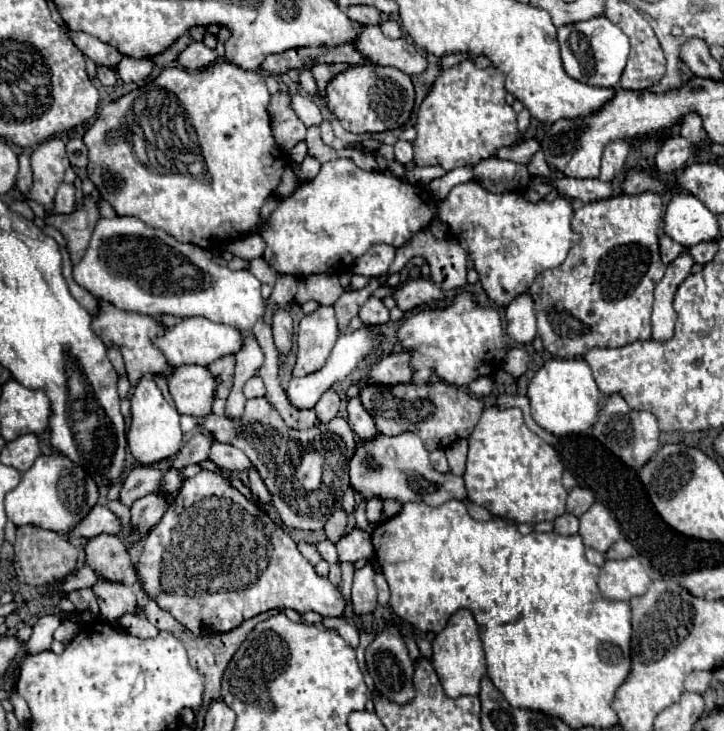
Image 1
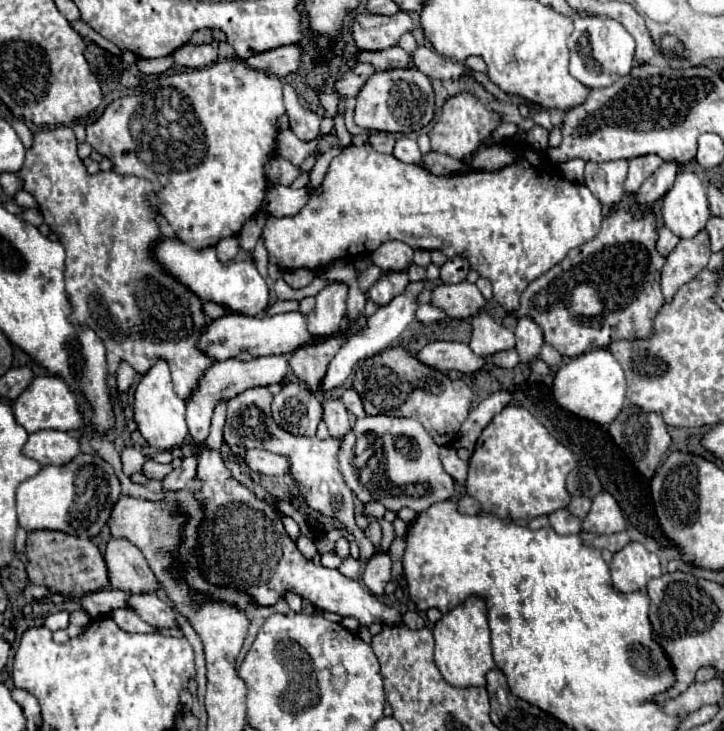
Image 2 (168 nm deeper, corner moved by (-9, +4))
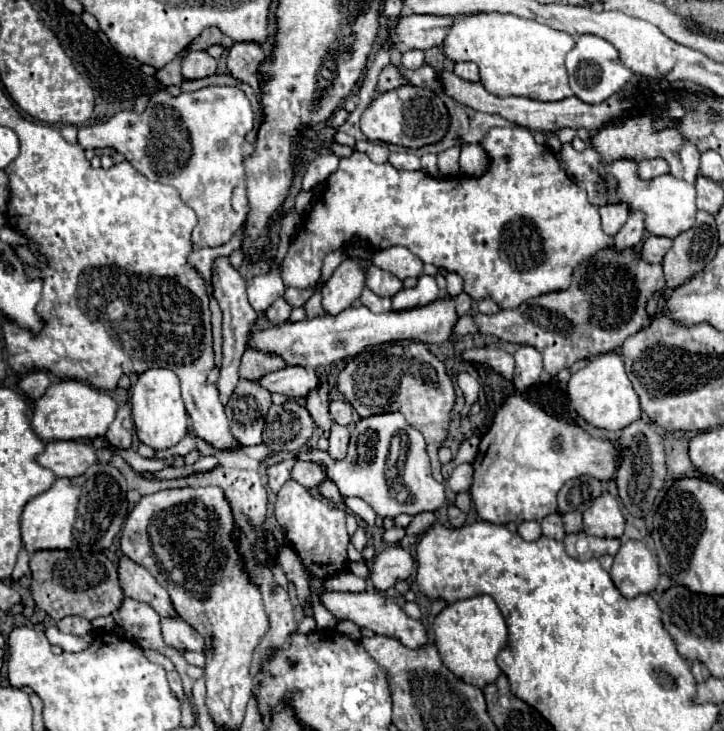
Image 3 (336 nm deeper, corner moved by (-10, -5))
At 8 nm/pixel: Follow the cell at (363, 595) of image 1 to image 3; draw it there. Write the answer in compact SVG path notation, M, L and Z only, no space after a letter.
M395 544L375 556L369 578L375 590L385 592L391 586L395 586L395 582L407 580L413 574L413 564L413 556L405 548Z

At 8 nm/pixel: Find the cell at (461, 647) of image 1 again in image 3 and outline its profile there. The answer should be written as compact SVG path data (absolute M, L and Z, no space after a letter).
M481 594L459 600L441 610L433 622L433 642L439 650L443 666L447 666L459 680L485 688L501 674L495 658L507 644L507 626L495 600Z

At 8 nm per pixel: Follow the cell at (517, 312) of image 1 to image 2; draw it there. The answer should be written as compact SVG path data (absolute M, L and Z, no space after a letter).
M522 317L516 325L516 353L520 355L522 363L530 363L538 357L540 347L544 345L542 329L530 319Z

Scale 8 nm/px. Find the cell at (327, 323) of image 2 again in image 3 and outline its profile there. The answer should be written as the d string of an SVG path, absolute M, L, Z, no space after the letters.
M347 258L327 280L327 284L321 290L323 296L323 310L329 316L335 316L347 308L351 308L353 300L361 296L361 290L365 286L365 274L359 270L359 264L355 258Z

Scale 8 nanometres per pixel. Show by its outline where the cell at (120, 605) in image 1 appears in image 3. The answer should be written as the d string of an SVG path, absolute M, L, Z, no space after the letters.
M179 616L177 618L161 618L161 632L163 632L165 642L181 652L183 650L203 652L203 648L205 648L205 638Z

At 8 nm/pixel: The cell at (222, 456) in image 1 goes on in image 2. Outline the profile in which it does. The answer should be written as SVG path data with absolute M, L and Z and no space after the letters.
M248 449L246 455L246 465L260 475L286 475L290 473L290 461L288 457L262 451L262 449Z

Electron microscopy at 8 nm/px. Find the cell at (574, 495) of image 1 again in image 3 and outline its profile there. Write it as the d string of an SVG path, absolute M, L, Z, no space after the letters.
M567 512L567 514L563 514L563 526L565 526L567 534L583 530L583 514L581 512Z

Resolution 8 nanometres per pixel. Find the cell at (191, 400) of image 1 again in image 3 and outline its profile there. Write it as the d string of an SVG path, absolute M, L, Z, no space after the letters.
M287 366L283 370L267 374L267 378L259 378L257 382L271 394L279 392L287 398L301 398L307 396L309 390L319 386L321 378L315 370L307 370L303 366Z

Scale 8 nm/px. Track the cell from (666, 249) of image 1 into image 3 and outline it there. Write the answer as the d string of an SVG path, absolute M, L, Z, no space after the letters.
M649 236L643 244L643 252L641 256L647 262L661 262L667 254L667 250L671 248L671 238L661 238L661 236Z

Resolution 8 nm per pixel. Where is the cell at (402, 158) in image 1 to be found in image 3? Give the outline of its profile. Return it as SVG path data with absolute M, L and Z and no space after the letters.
M393 152L389 156L389 162L397 168L397 170L419 170L419 156L415 156L413 152Z

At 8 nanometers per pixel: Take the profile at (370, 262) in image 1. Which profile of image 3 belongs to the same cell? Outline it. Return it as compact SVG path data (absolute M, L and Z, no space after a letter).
M393 246L387 250L379 250L373 254L373 264L381 270L395 274L397 278L405 280L407 276L421 276L423 262L403 246Z

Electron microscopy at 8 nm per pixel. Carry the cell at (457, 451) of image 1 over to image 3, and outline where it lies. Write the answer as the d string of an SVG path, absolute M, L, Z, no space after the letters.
M469 438L469 440L463 442L463 446L461 446L459 452L457 452L457 456L455 456L449 464L443 466L443 476L445 476L445 480L449 478L449 474L453 472L453 468L457 468L457 466L463 464L463 462L471 462L471 460L473 460L473 456L477 454L477 444L479 444L479 438Z

